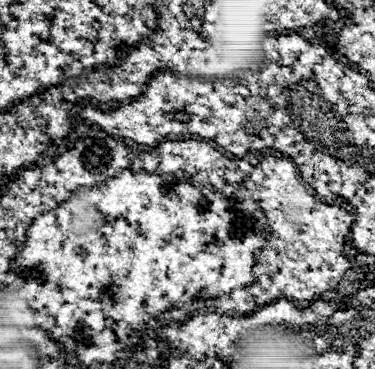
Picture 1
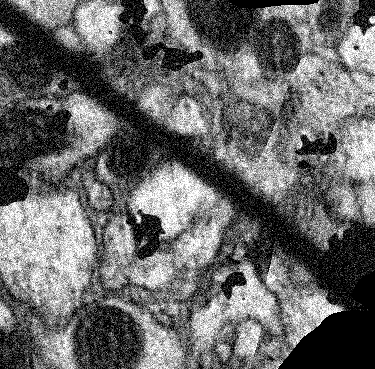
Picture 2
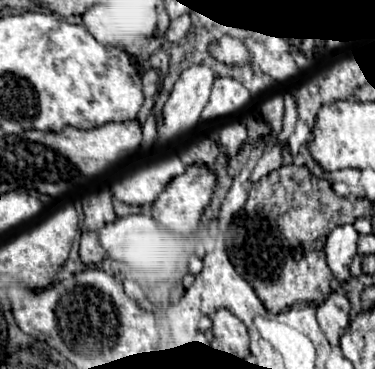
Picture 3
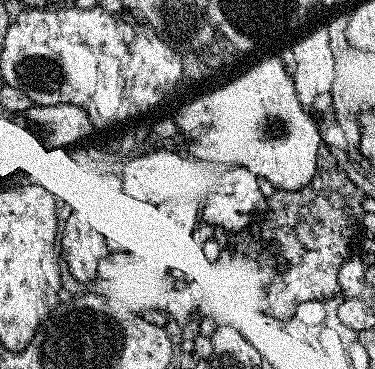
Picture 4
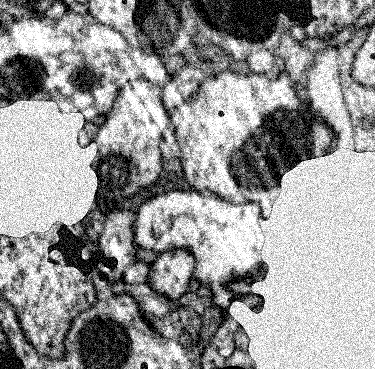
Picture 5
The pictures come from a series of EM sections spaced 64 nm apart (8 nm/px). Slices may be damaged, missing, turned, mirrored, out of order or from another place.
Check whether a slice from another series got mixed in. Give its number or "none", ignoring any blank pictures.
1

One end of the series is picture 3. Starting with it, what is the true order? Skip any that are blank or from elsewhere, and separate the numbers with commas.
3, 2, 4, 5

